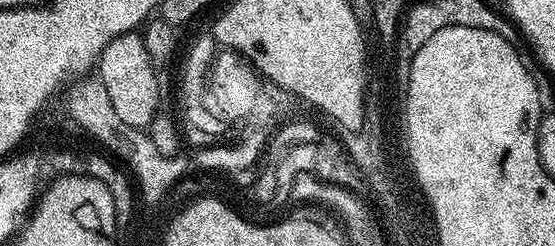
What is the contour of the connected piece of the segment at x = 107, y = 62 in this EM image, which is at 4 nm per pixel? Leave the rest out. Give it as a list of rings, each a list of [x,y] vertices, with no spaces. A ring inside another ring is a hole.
[[[138,31],[126,32],[113,38],[113,42],[109,42],[99,55],[97,78],[105,86],[105,94],[109,94],[113,110],[117,110],[117,118],[121,118],[125,126],[146,129],[160,111],[159,76],[155,72],[158,72],[157,65],[149,58],[143,37]]]

